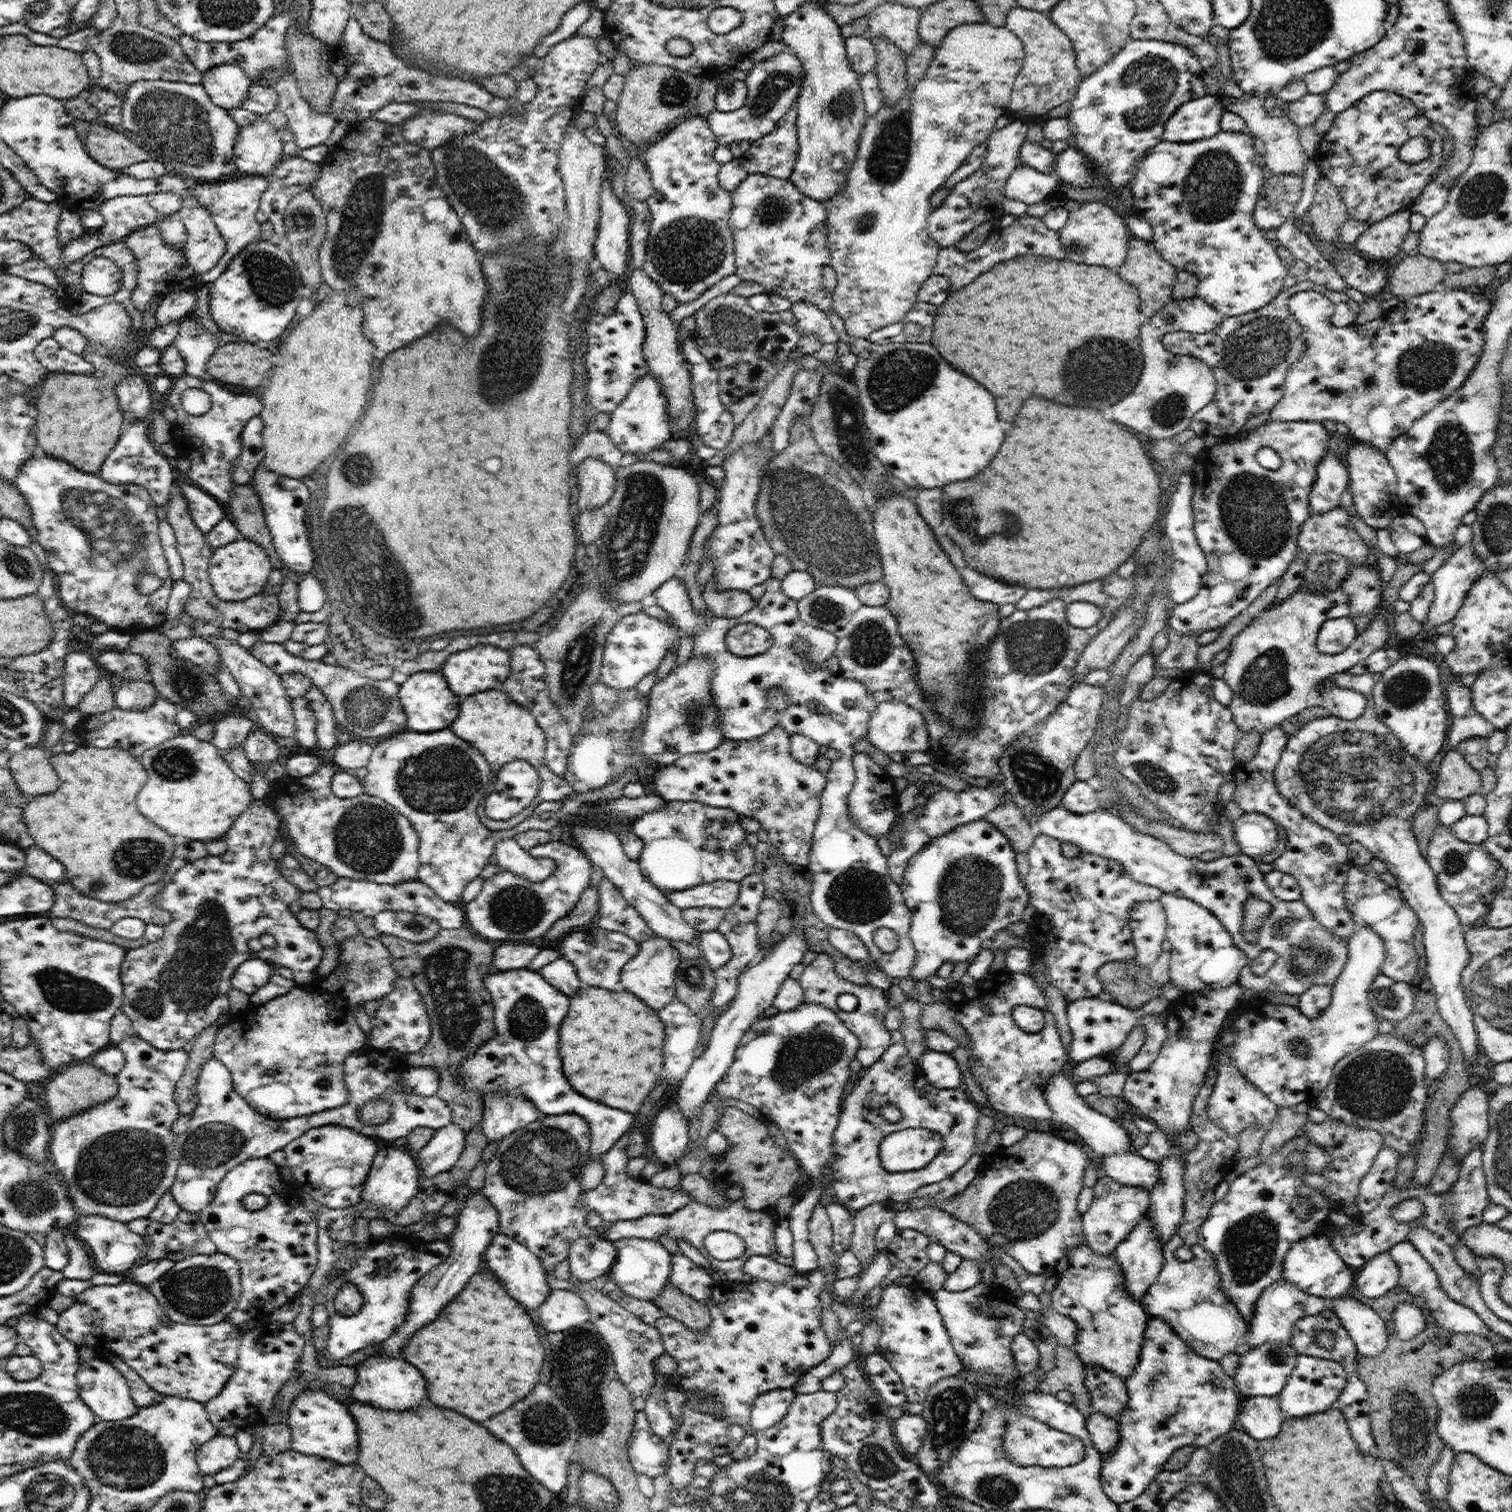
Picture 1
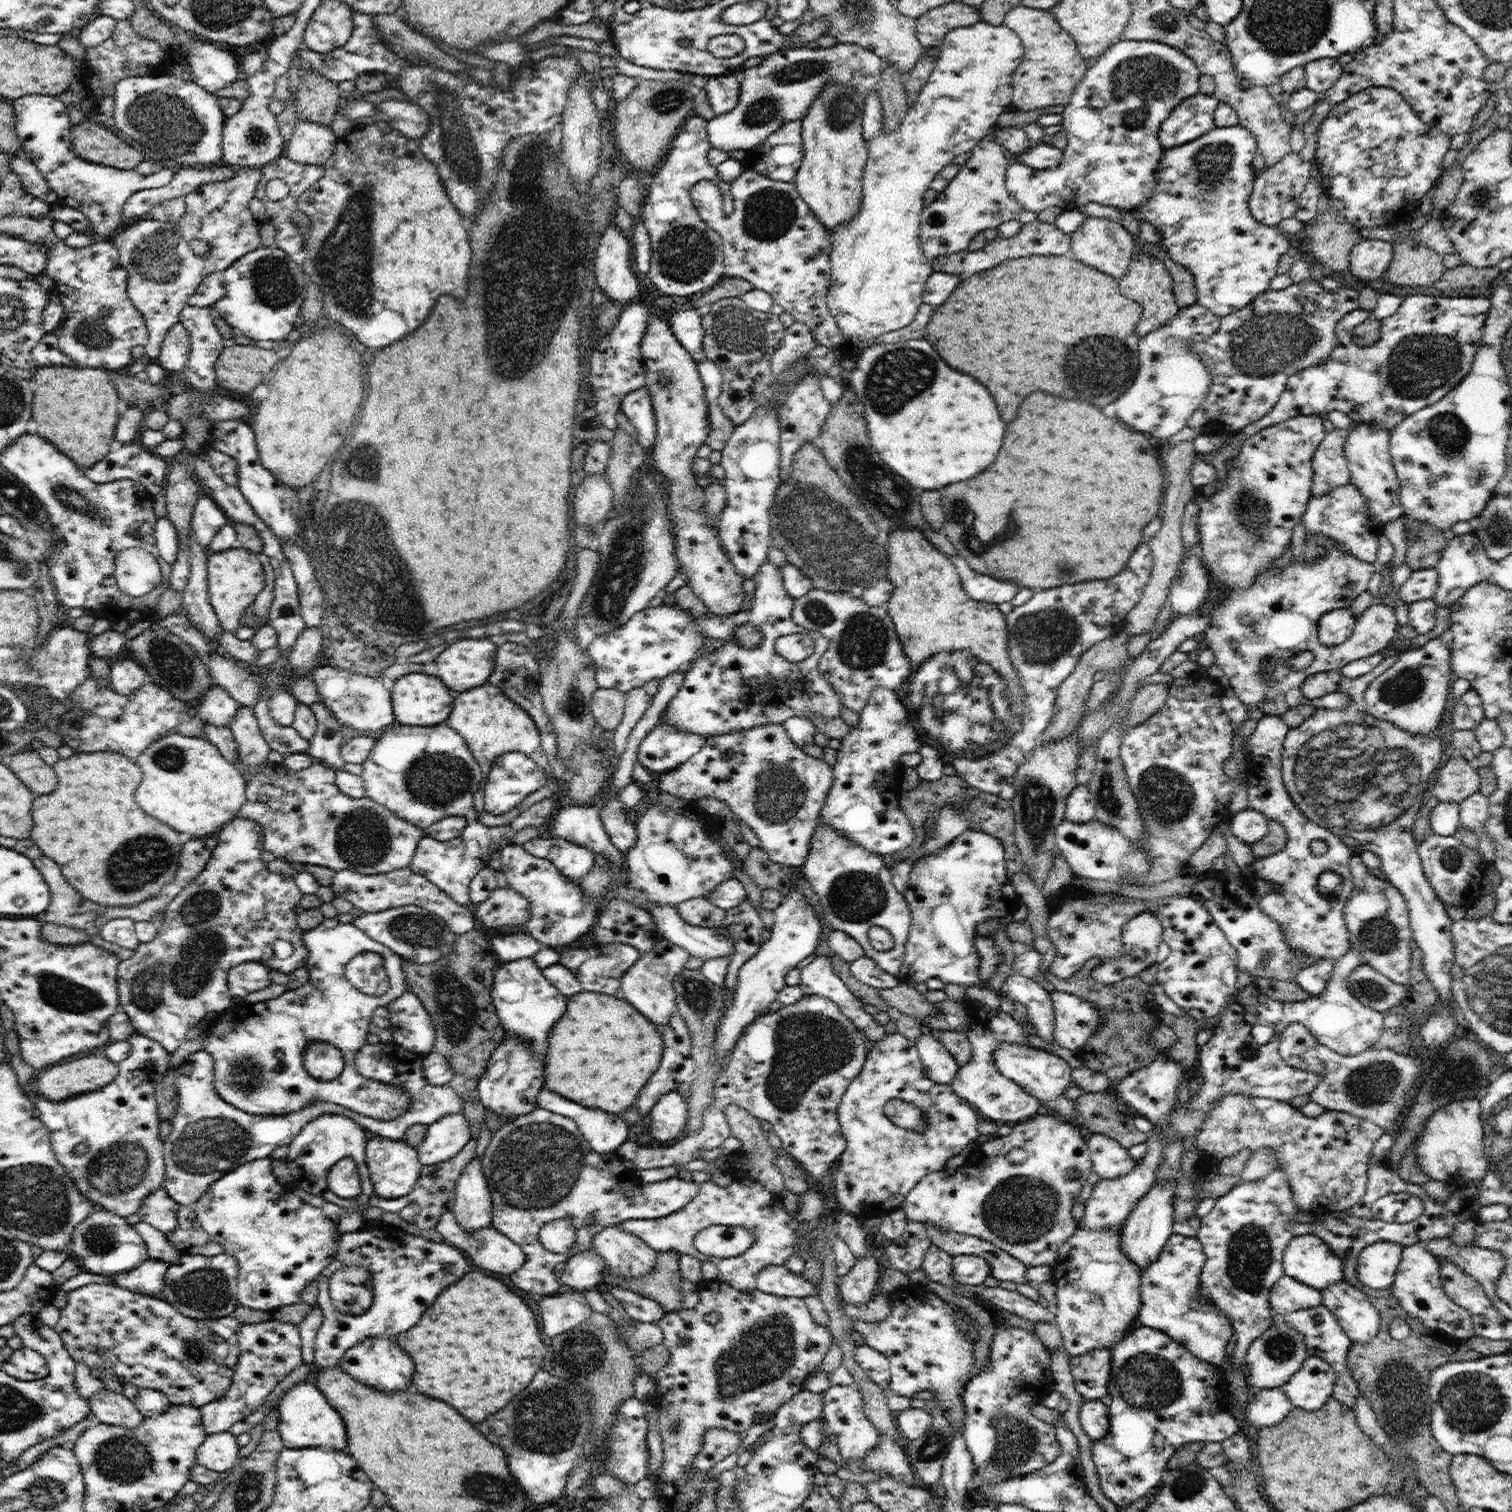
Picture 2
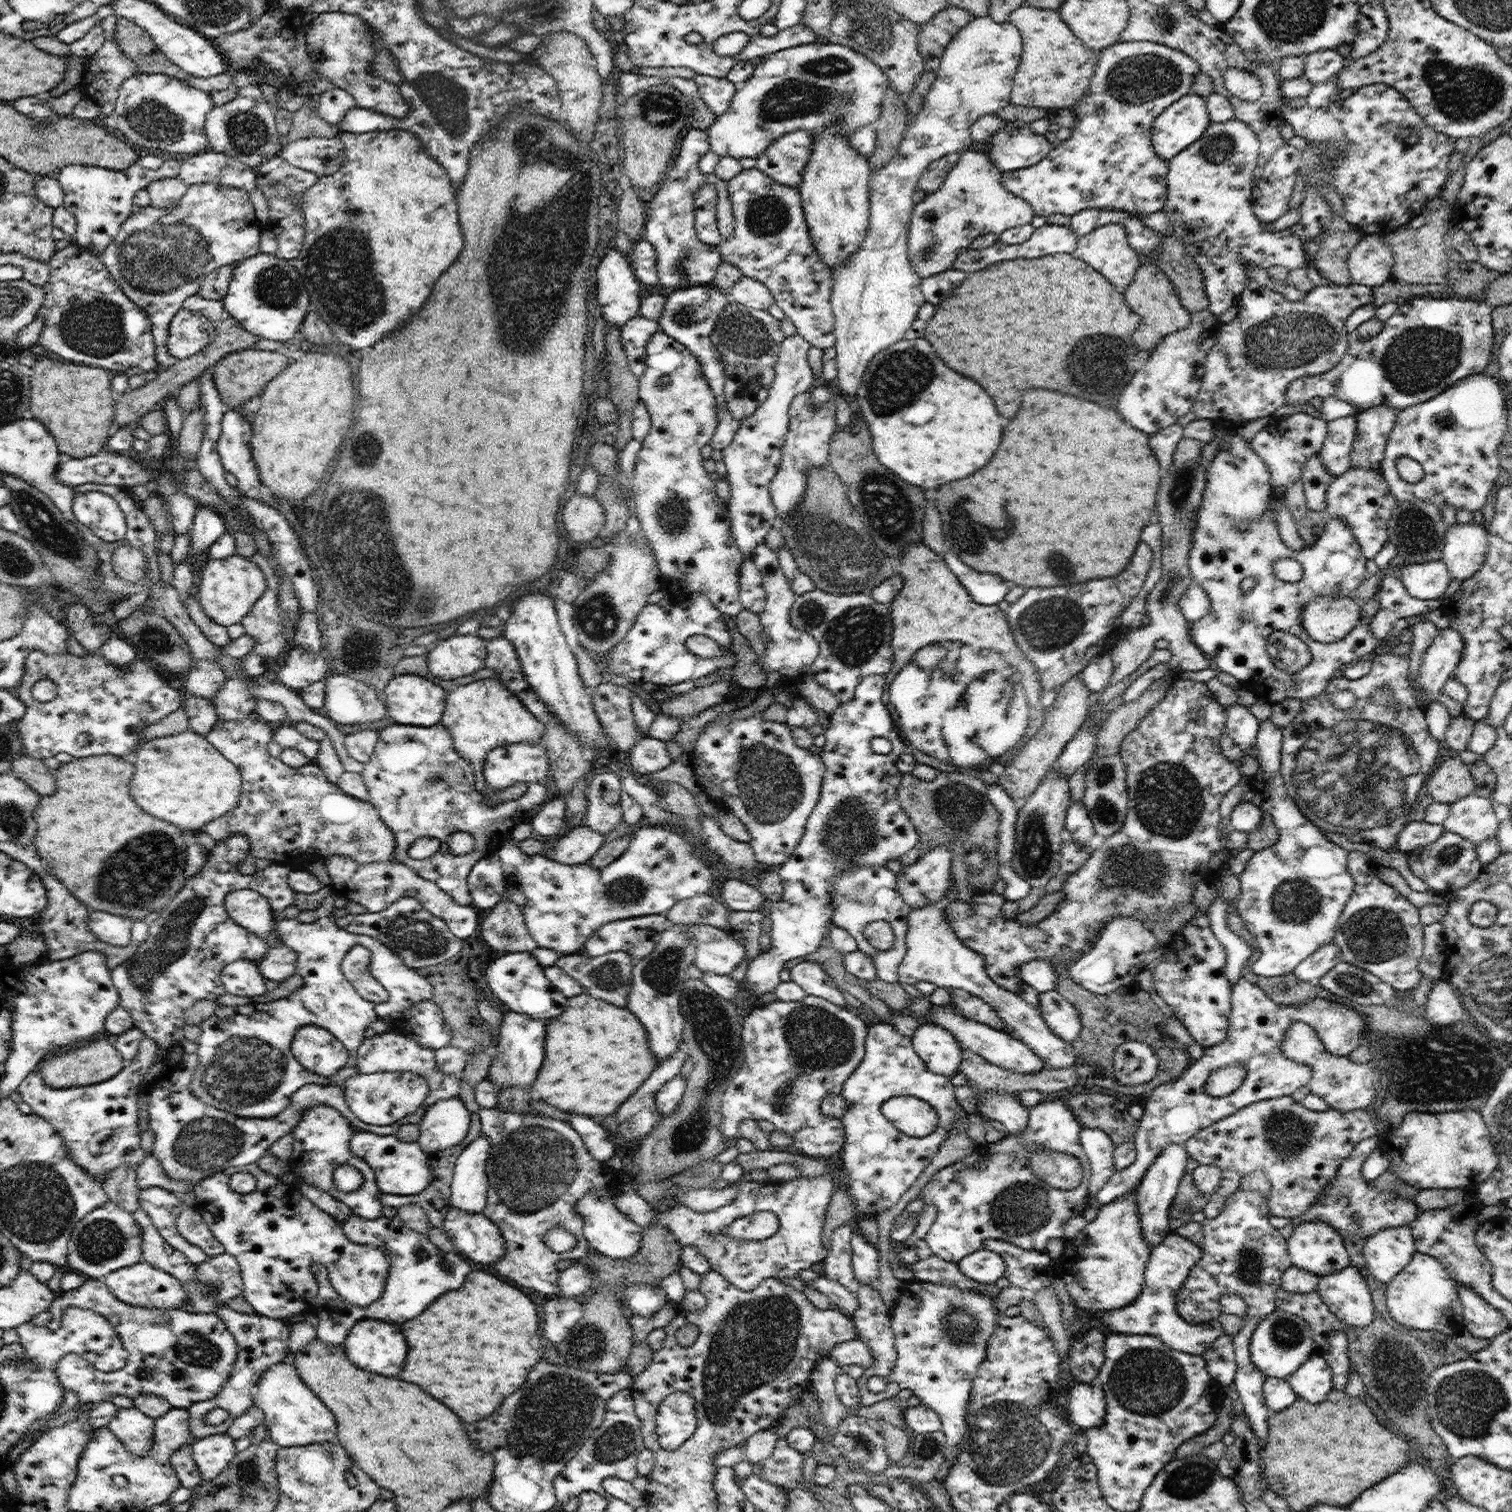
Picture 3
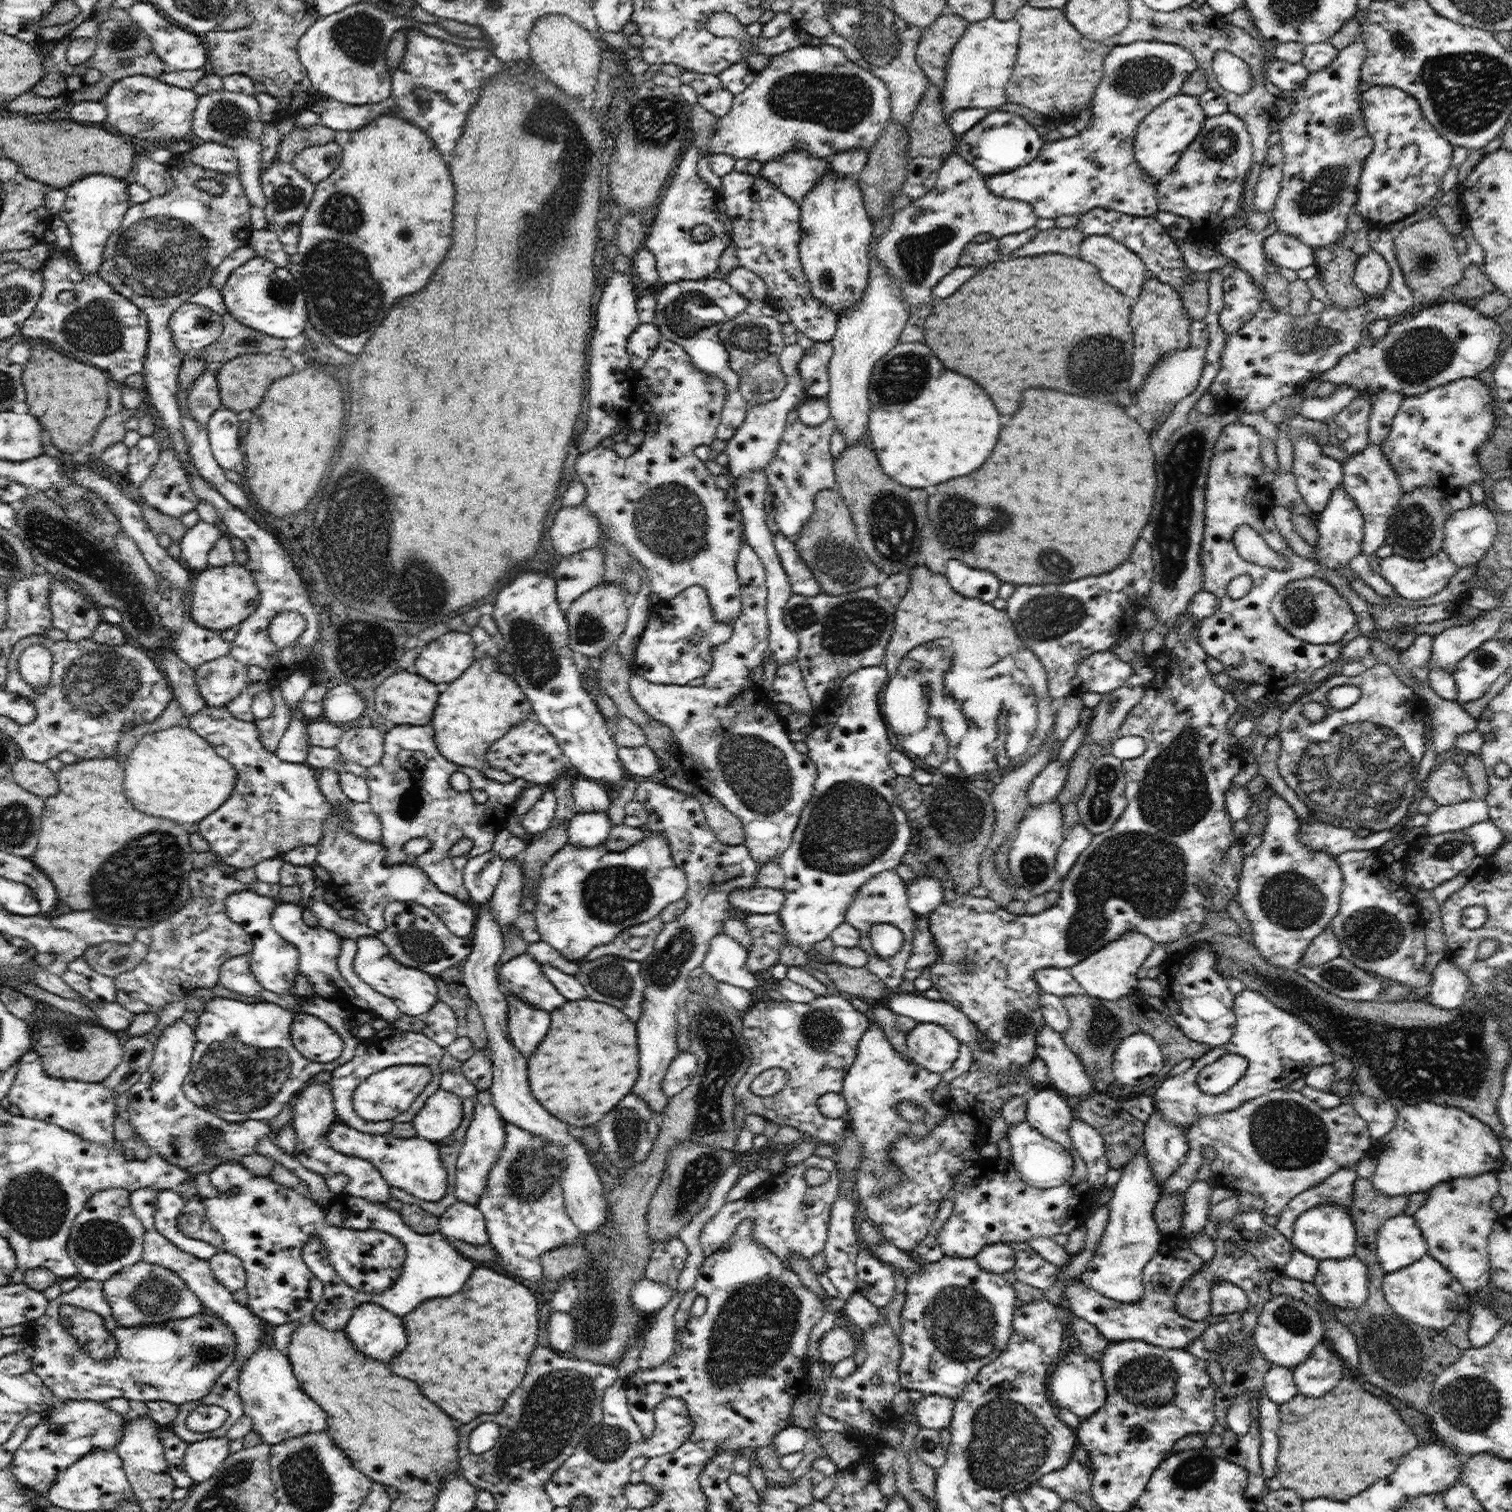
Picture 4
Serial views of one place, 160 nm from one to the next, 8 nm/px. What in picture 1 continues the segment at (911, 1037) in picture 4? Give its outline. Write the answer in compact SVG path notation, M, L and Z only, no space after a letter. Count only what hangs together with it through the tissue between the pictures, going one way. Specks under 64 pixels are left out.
M925 1050L918 1062L920 1071L931 1086L938 1089L962 1087L962 1072L953 1054L936 1050Z

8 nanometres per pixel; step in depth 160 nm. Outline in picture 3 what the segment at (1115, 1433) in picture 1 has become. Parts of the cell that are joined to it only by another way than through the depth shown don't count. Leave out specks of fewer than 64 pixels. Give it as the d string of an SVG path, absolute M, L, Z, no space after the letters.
M1075 1382L1069 1392L1068 1418L1080 1429L1100 1426L1107 1411L1105 1392L1097 1382Z

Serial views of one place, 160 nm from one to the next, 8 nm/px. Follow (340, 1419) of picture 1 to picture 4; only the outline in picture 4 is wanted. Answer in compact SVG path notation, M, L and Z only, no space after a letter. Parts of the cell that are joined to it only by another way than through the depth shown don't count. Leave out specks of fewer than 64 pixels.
M262 1343L258 1351L243 1364L238 1394L244 1415L252 1418L253 1430L260 1434L262 1442L266 1444L274 1445L288 1438L326 1430L324 1410L301 1388L288 1355L266 1343Z

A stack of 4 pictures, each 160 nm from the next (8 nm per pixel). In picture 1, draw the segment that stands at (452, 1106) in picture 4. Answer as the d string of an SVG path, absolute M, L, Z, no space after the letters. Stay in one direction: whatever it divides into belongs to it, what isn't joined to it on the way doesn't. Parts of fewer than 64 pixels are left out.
M448 1124L435 1130L432 1139L424 1149L417 1152L420 1172L428 1178L451 1170L459 1161L459 1156L466 1147L466 1134L458 1124Z

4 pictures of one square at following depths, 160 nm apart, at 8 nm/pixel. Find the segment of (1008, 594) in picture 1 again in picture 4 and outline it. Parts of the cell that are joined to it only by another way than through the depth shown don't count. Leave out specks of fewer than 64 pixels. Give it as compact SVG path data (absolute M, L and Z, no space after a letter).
M949 556L943 575L948 579L948 586L964 598L979 599L984 603L992 603L999 598L1000 580L988 570L970 568Z

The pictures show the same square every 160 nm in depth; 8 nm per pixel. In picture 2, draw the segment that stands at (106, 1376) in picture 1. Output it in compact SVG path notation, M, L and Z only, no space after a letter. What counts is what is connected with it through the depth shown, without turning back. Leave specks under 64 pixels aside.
M105 1387L89 1398L89 1405L94 1416L101 1423L109 1425L135 1429L143 1423L145 1417L124 1393L110 1391Z

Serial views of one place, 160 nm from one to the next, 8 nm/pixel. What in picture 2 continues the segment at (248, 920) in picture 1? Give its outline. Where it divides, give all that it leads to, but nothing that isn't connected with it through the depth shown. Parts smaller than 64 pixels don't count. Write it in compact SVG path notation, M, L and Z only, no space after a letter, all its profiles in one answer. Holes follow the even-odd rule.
M234 817L225 826L223 826L215 834L218 844L212 851L208 864L204 866L203 872L198 874L198 877L188 883L180 894L176 895L166 907L165 917L162 923L159 924L159 931L150 942L140 943L135 949L134 954L121 960L117 968L117 987L119 994L119 1005L126 1011L129 1016L132 1026L137 1030L136 1034L142 1035L156 1042L159 1042L169 1053L173 1053L180 1044L186 1040L185 1036L193 1026L197 1026L209 1014L219 1014L226 1010L233 1002L233 995L228 988L228 973L229 970L236 965L248 961L258 961L260 964L267 966L270 970L277 970L289 974L293 970L305 966L308 956L306 945L303 941L303 930L298 926L297 914L294 913L294 906L299 904L303 897L303 892L299 890L298 885L294 882L293 877L288 874L275 874L272 870L268 870L266 863L262 861L260 854L264 844L264 833L261 826L253 820L244 817ZM276 940L288 940L292 945L293 953L286 959L278 959L272 946Z

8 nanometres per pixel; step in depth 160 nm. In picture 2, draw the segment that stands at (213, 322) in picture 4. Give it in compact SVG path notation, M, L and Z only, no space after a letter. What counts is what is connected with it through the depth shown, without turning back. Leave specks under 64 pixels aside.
M178 321L165 334L156 362L170 372L182 372L185 368L190 350L189 330Z

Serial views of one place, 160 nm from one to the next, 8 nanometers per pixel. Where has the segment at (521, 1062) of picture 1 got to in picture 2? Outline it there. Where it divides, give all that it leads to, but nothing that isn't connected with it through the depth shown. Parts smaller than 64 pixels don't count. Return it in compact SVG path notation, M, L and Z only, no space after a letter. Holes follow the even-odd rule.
M534 957L499 963L494 975L491 997L507 1036L519 1036L541 1060L548 1050L552 1026L566 1012L566 997L543 975ZM548 1088L540 1092L537 1107L572 1118L592 1150L610 1157L627 1141L631 1128L618 1114L584 1108L560 1094L552 1094Z

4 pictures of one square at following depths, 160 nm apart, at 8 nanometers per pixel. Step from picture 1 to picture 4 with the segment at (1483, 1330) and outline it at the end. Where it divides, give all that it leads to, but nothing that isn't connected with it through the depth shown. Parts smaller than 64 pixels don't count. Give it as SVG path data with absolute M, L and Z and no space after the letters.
M1428 1254L1403 1269L1386 1273L1383 1284L1382 1292L1392 1310L1414 1324L1436 1330L1444 1330L1456 1322L1456 1317L1468 1300L1464 1287L1443 1264Z

